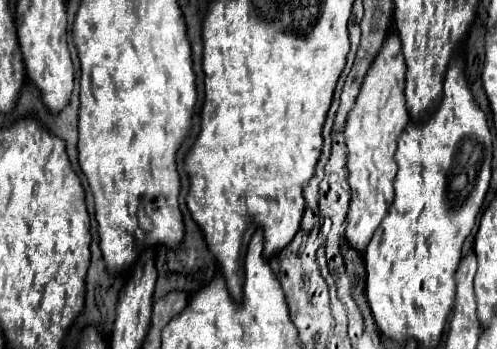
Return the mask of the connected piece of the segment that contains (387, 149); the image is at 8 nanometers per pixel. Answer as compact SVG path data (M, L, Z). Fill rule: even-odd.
M391 33L385 39L381 51L377 53L371 69L363 79L361 93L347 117L345 127L345 139L349 147L347 181L351 187L351 201L345 217L345 239L357 251L365 251L375 229L383 221L387 207L391 205L391 199L395 197L393 179L397 173L397 165L393 161L393 155L397 149L397 137L409 123L409 111L405 105L403 89L405 89L405 59L401 53L399 37Z

